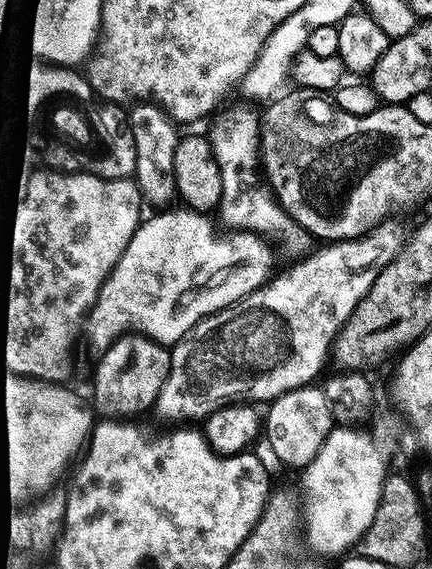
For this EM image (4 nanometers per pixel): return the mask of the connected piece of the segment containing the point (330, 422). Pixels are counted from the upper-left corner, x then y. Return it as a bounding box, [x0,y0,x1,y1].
[264,384,336,469]

